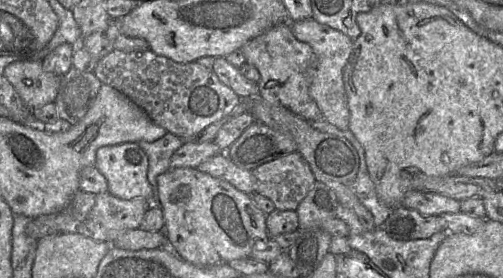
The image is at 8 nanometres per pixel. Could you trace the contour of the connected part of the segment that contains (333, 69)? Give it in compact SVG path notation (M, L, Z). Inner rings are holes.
M313 18L291 23L294 36L307 43L313 50L313 63L310 66L309 94L316 102L322 116L340 130L347 130L349 109L343 83L343 70L352 53L354 41L339 30L321 24Z

